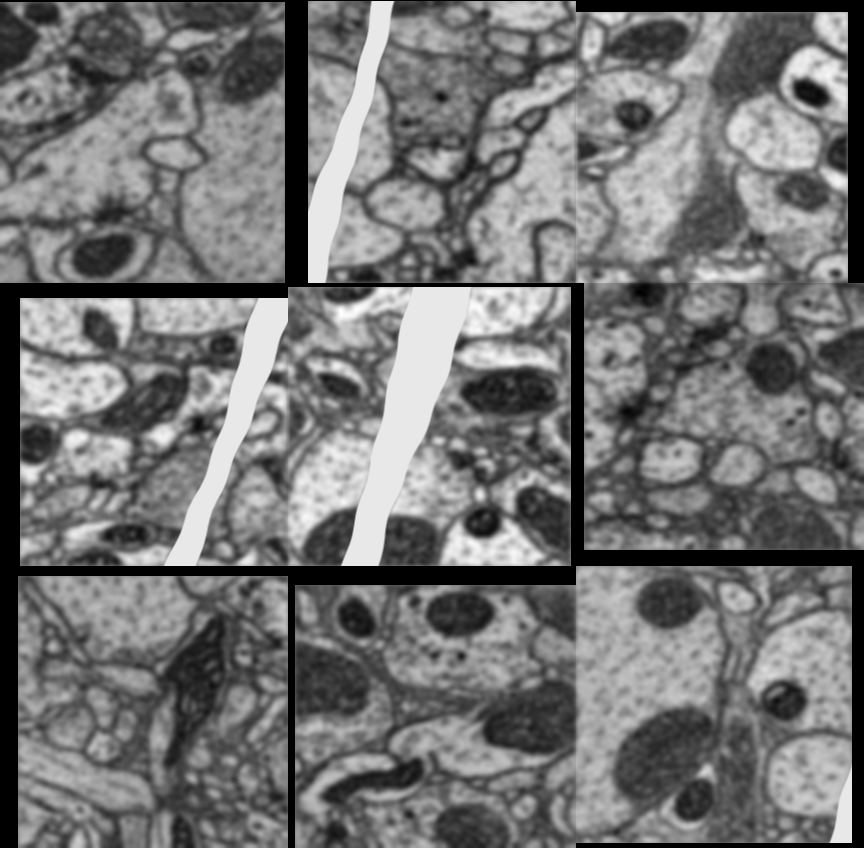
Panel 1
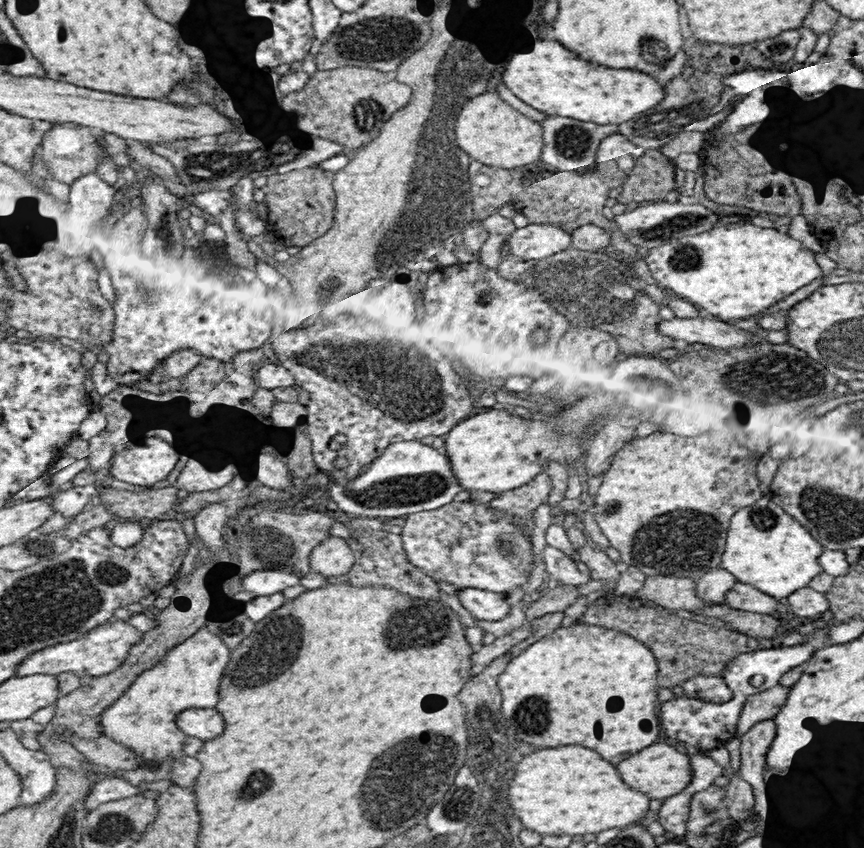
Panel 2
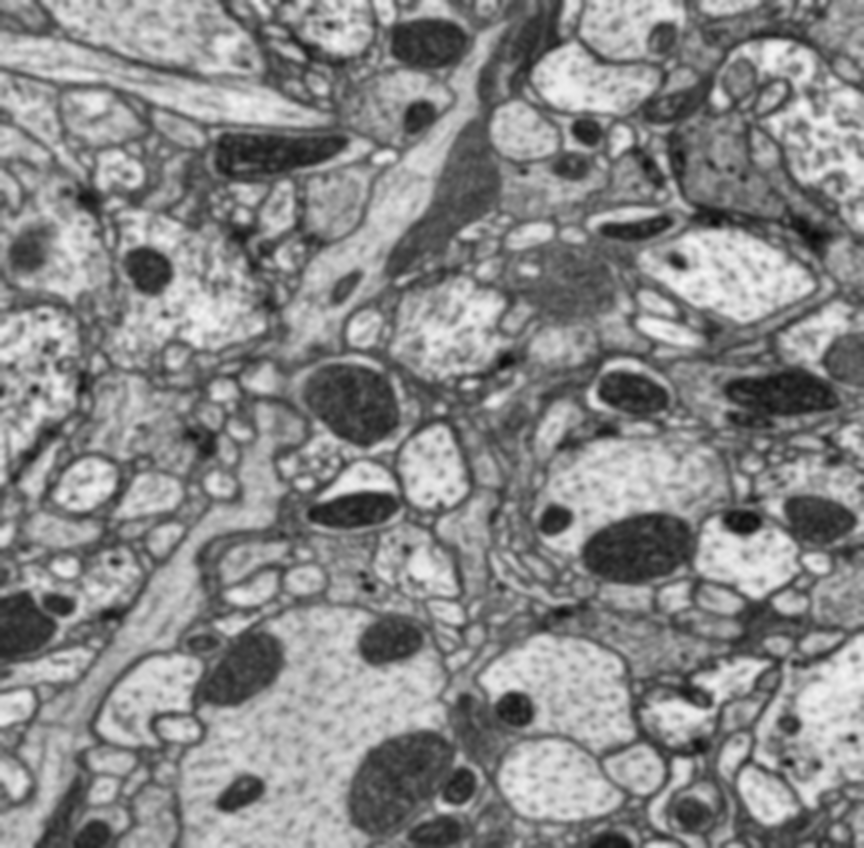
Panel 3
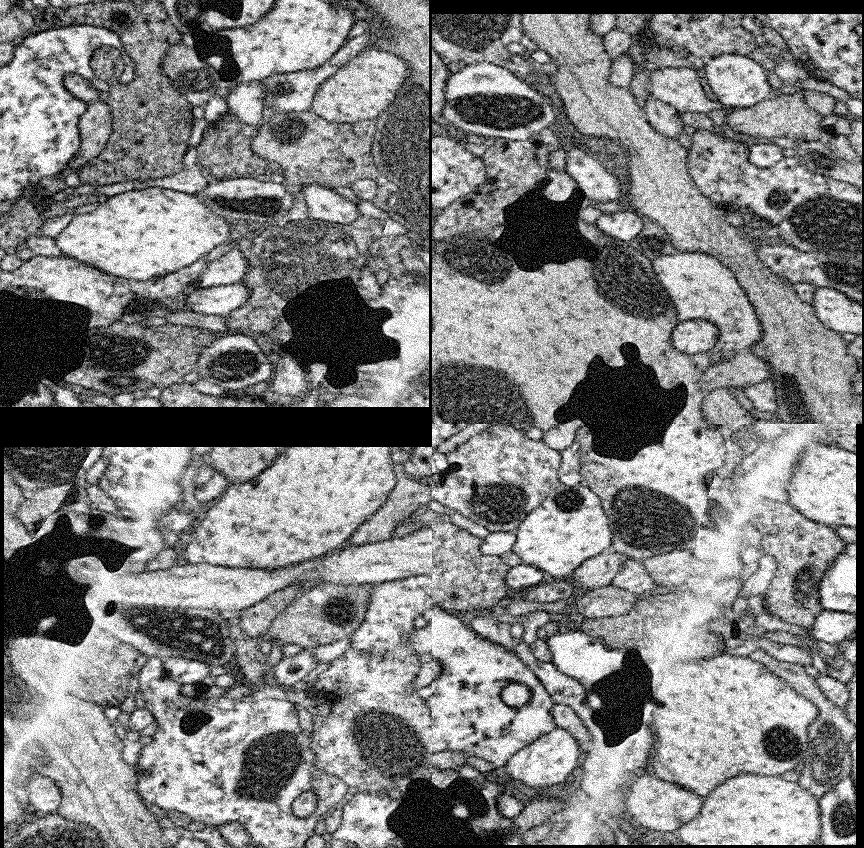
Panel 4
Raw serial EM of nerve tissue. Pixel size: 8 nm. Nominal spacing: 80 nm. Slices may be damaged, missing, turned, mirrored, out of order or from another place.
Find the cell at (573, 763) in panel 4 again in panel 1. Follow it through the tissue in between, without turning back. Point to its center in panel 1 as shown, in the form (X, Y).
(558, 250)

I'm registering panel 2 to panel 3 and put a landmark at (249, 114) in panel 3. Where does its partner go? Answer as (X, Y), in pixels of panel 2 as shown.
(196, 132)

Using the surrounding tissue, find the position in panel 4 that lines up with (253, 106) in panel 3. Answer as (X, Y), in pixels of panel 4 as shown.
(197, 587)

